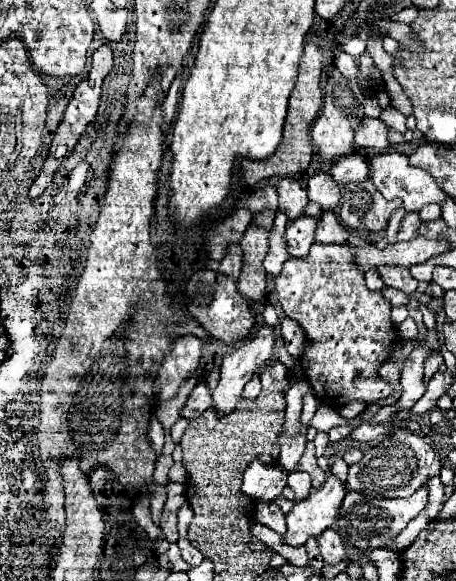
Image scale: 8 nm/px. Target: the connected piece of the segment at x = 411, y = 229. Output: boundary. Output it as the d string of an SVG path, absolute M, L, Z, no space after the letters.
M407 213L405 219L403 219L403 223L401 223L401 229L399 229L397 239L399 239L399 241L415 239L415 237L417 237L417 231L419 231L419 225L421 225L419 213Z

